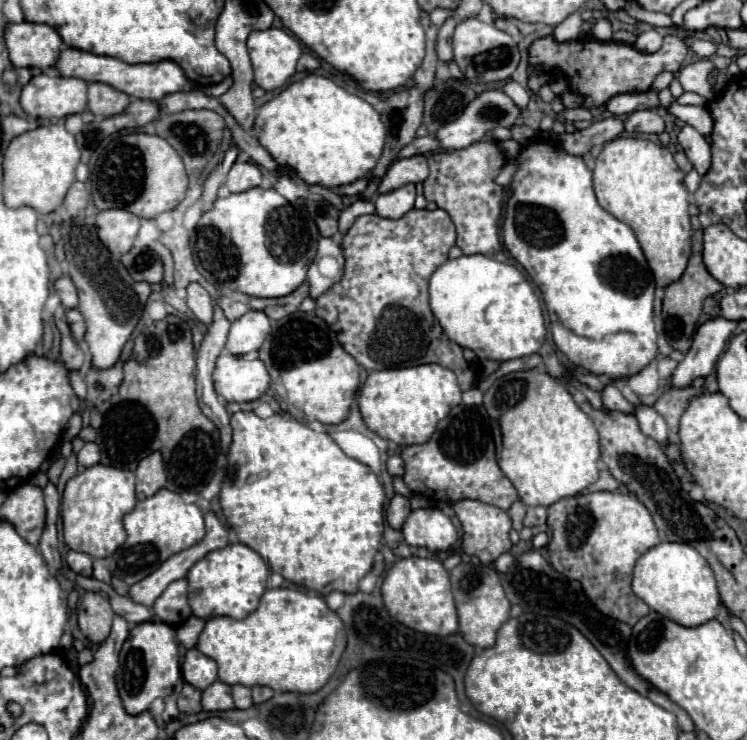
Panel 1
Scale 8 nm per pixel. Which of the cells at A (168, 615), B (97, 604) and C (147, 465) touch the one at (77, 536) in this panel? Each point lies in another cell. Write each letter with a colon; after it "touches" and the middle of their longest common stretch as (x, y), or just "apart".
A: apart
B: apart
C: touches (135, 485)

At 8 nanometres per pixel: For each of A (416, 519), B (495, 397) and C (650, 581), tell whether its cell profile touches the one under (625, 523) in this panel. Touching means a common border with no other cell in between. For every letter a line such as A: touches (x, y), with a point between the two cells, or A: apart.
A: apart
B: touches (561, 499)
C: touches (632, 578)

